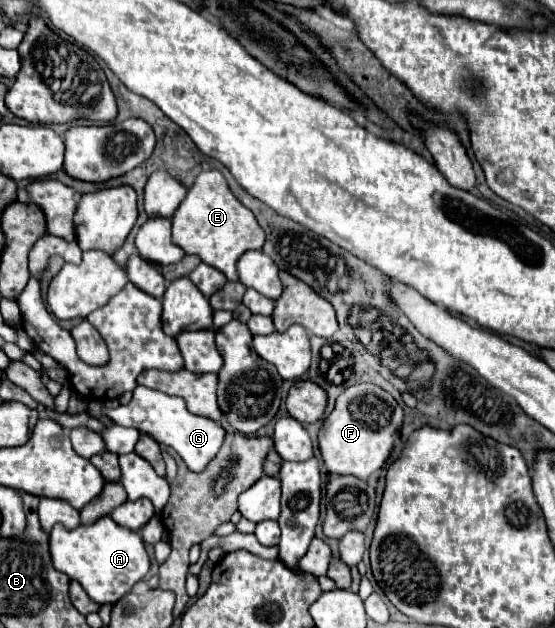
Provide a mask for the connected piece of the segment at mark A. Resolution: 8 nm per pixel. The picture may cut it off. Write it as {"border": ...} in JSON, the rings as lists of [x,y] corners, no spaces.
{"border":[[[104,516],[90,526],[82,524],[74,530],[56,524],[50,532],[50,554],[54,568],[68,574],[72,580],[78,580],[86,594],[98,604],[116,604],[138,580],[146,576],[150,568],[140,534],[116,524],[110,516]]]}

